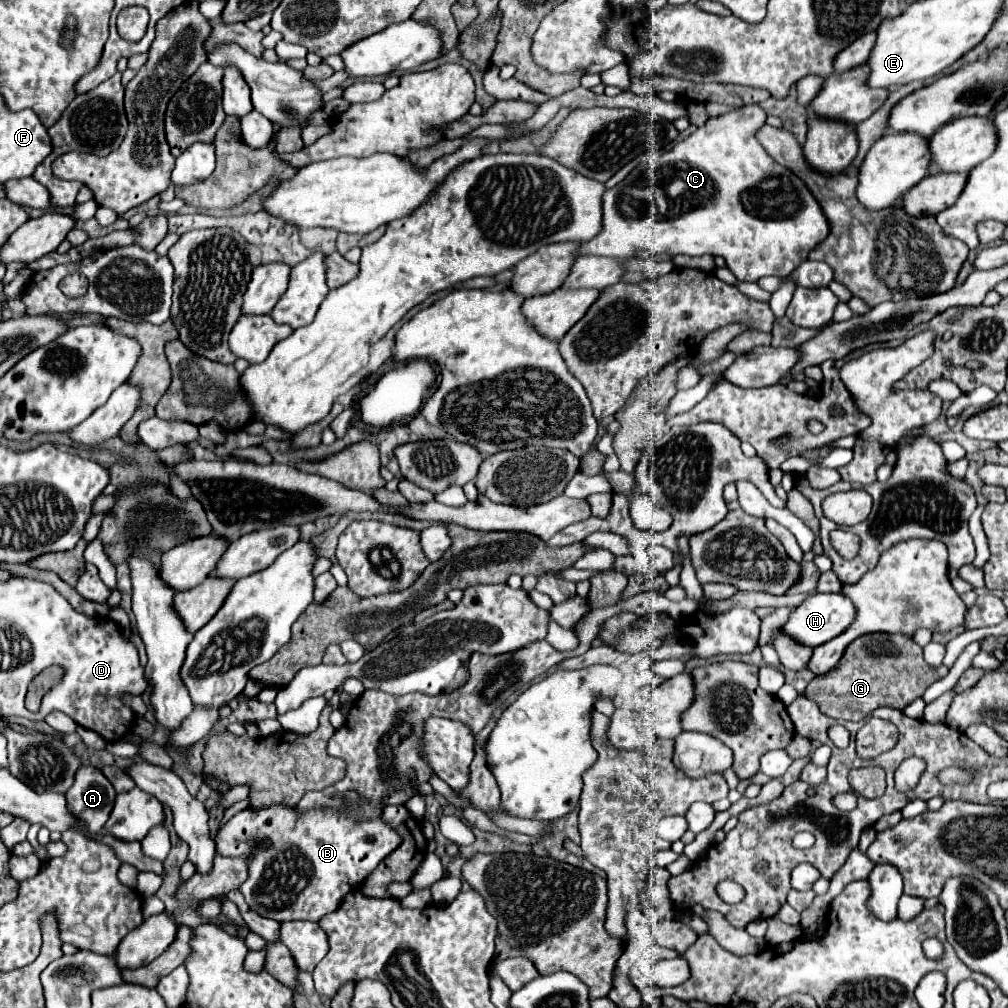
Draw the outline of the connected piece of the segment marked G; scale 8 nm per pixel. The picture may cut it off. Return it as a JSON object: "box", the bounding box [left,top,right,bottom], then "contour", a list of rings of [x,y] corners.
{"box":[805,634,949,722],"contour":[[[867,634],[847,646],[833,670],[815,676],[807,684],[805,696],[811,698],[825,716],[859,722],[881,706],[905,708],[915,698],[923,696],[927,686],[947,676],[947,672],[949,668],[945,666],[929,666],[923,660],[923,648],[917,646],[913,638],[901,634]]]}

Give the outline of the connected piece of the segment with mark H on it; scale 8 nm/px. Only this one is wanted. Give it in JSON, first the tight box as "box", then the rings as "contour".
{"box":[781,594,855,648],"contour":[[[811,594],[797,608],[791,610],[787,624],[781,630],[789,638],[795,638],[795,642],[803,642],[803,646],[815,648],[841,634],[853,622],[853,616],[855,616],[855,608],[851,600],[845,598],[843,594]]]}

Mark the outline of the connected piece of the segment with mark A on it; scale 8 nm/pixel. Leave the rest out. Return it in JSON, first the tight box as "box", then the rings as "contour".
{"box":[65,766,117,832],"contour":[[[81,766],[73,786],[65,792],[65,798],[71,814],[75,814],[91,832],[99,832],[109,820],[117,792],[99,768]]]}

